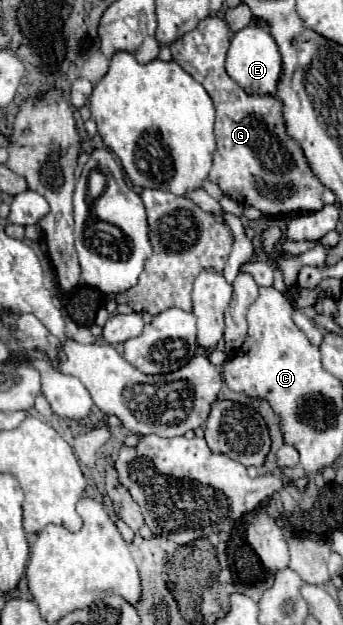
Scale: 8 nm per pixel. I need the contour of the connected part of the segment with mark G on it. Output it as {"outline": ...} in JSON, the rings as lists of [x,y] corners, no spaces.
{"outline":[[[206,17],[202,19],[190,33],[180,37],[176,43],[172,43],[172,59],[188,73],[192,75],[202,87],[208,91],[214,109],[216,109],[216,143],[218,149],[214,153],[214,165],[210,171],[210,181],[216,183],[228,197],[236,199],[238,203],[252,205],[260,209],[264,215],[278,215],[278,213],[290,213],[290,211],[318,211],[324,207],[322,203],[322,193],[324,185],[318,181],[318,177],[312,173],[308,159],[290,139],[286,133],[286,123],[282,119],[282,101],[274,95],[248,95],[244,89],[234,83],[226,69],[224,69],[224,59],[226,59],[226,49],[230,45],[230,29],[224,19],[220,17]]]}

